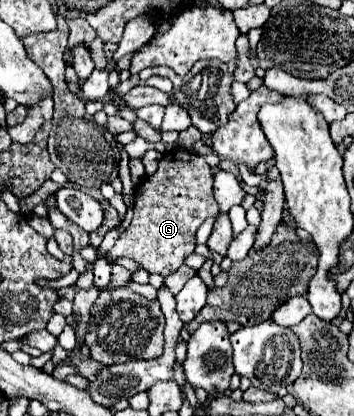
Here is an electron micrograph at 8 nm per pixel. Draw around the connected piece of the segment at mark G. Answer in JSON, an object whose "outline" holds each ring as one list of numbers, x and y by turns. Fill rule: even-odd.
{"outline":[[186,149,164,153,158,171,136,187,134,217,116,245,108,251,108,259,130,257,140,263,148,273,158,273,168,277,184,259,196,249,196,231,208,219,218,215,218,203,212,195,212,167,202,155,190,153]]}

